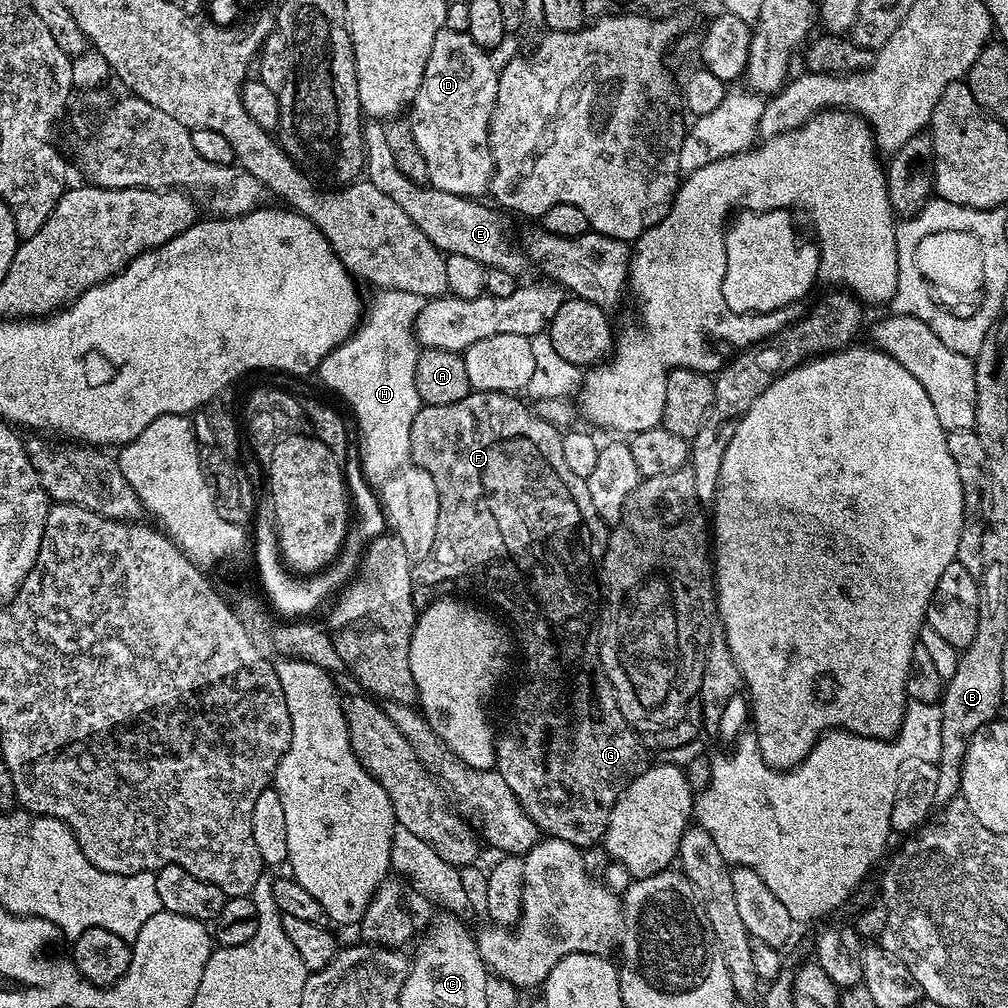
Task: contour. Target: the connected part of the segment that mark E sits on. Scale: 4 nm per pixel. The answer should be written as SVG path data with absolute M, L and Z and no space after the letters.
M374 118L367 119L362 126L364 134L364 172L366 179L382 190L382 194L390 194L402 210L430 238L434 247L441 252L453 256L466 254L485 268L501 268L515 277L521 275L524 267L529 267L530 261L521 245L516 244L512 232L508 229L509 217L495 207L487 208L480 204L479 199L446 194L442 190L429 186L424 182L417 182L400 175L394 162L394 153L386 141L384 124Z

